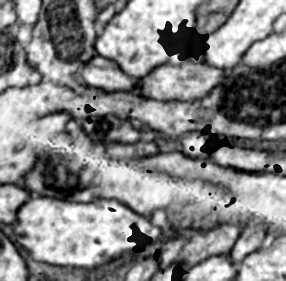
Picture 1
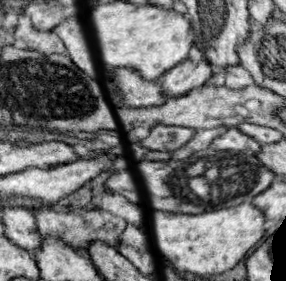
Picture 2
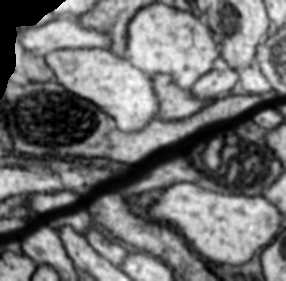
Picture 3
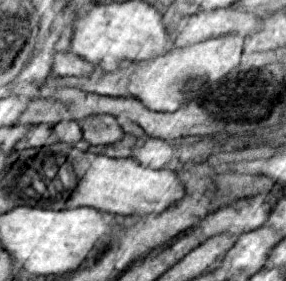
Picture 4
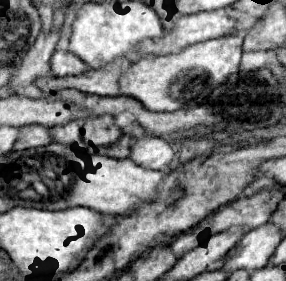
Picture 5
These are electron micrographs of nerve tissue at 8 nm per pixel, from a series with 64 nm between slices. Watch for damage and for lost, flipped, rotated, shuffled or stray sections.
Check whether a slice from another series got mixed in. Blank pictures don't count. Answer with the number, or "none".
none

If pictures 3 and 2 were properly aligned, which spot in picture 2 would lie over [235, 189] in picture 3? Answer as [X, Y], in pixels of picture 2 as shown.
[228, 204]

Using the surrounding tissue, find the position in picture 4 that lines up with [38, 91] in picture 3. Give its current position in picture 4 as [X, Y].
[258, 67]

